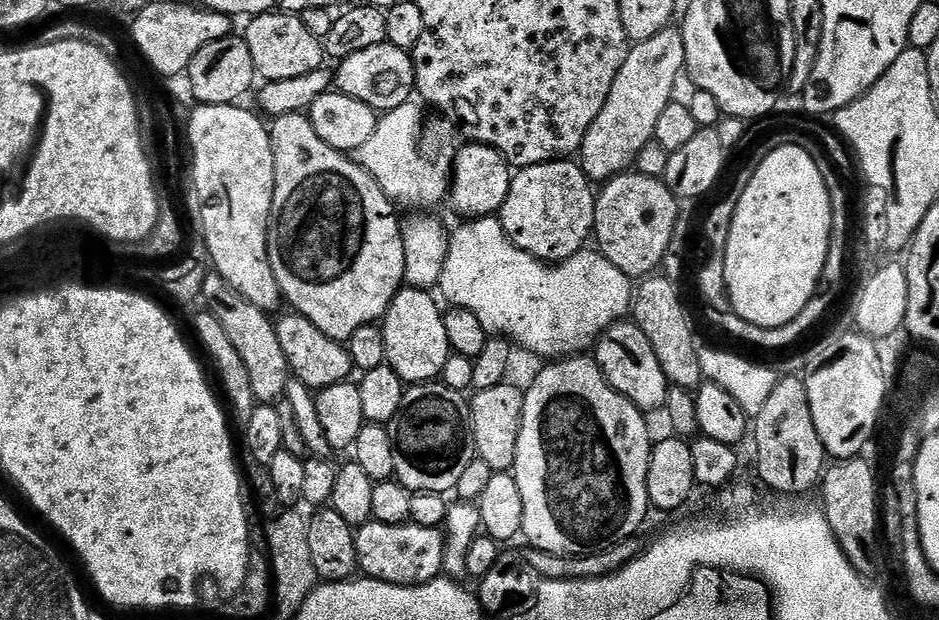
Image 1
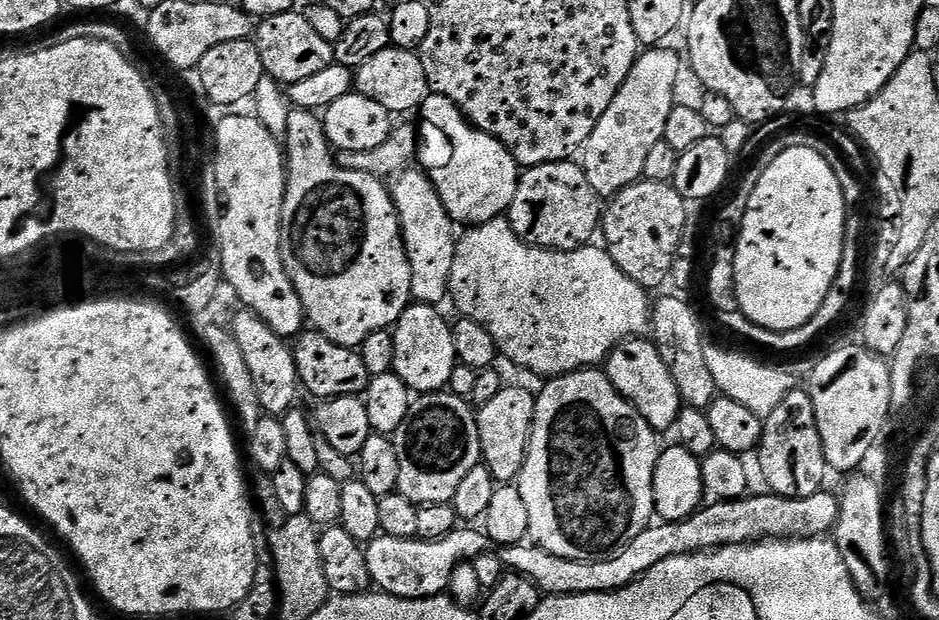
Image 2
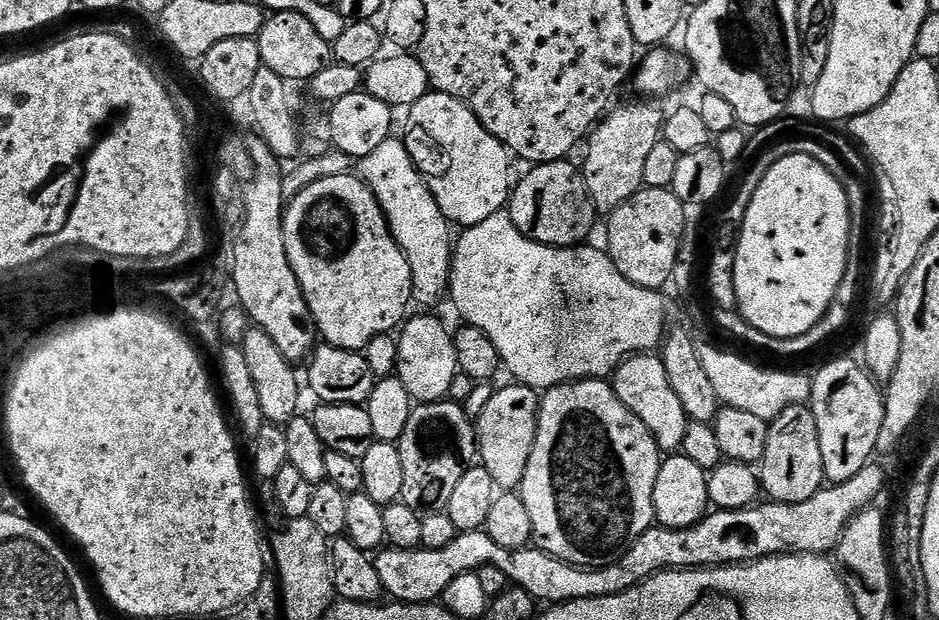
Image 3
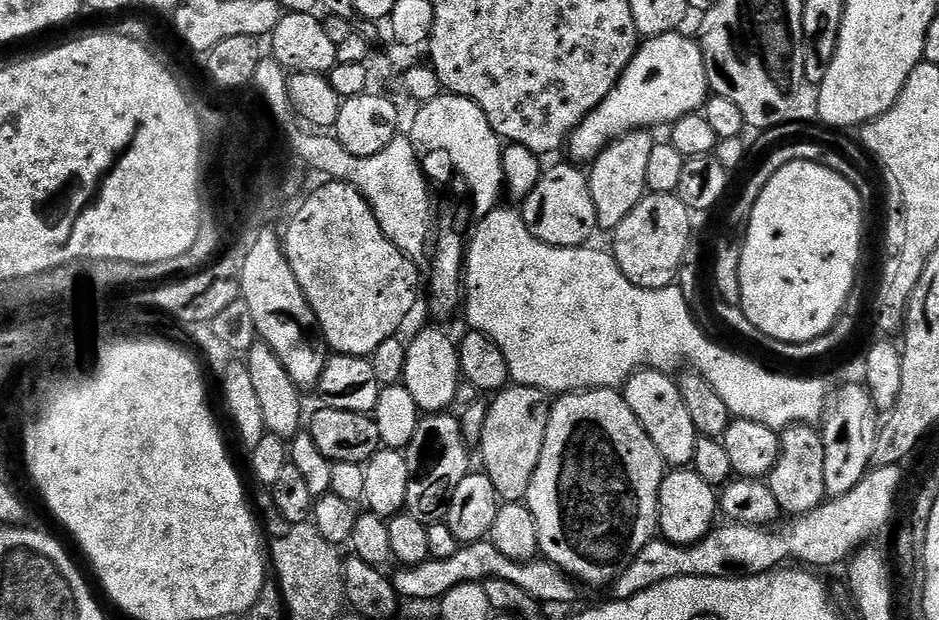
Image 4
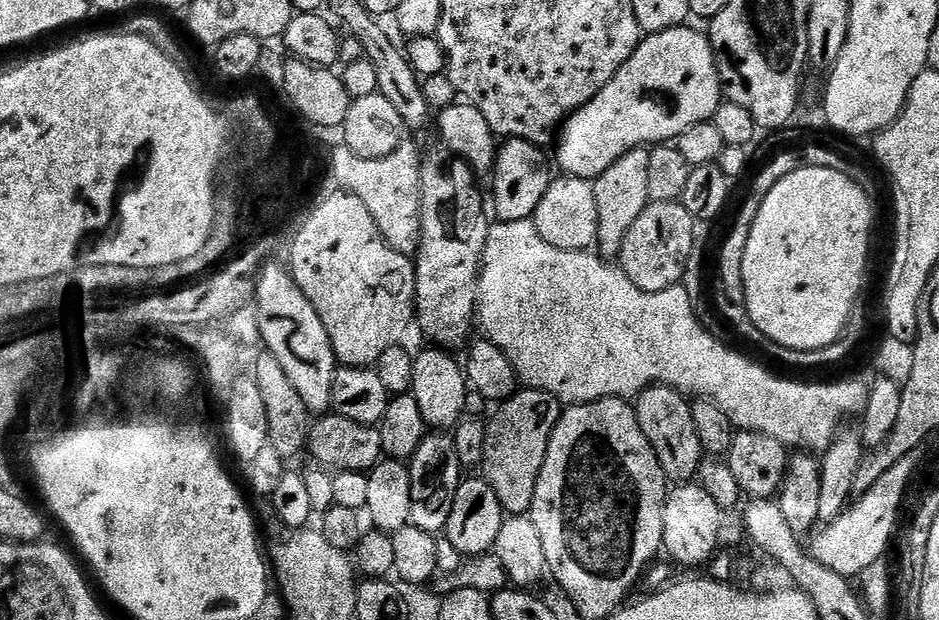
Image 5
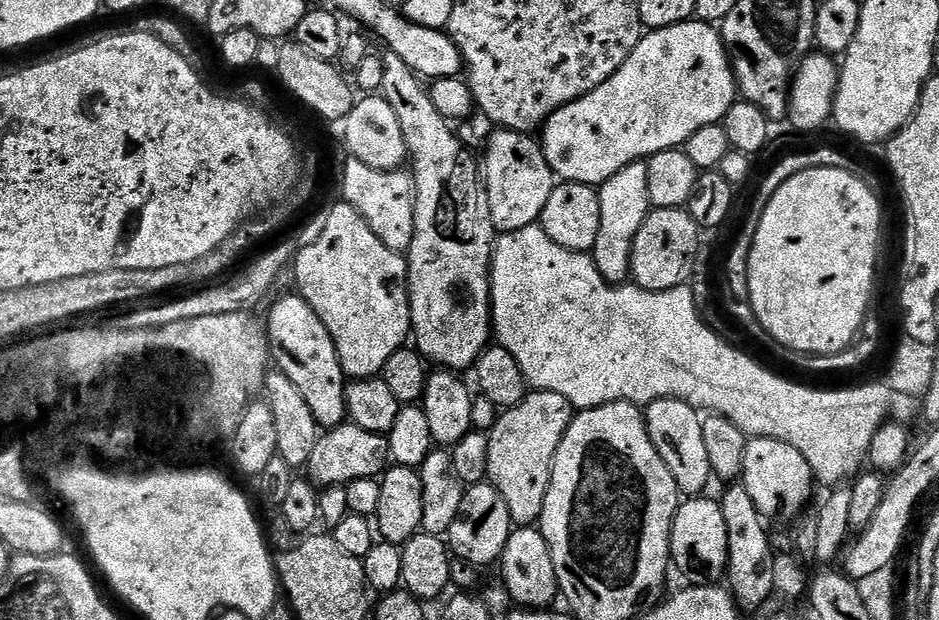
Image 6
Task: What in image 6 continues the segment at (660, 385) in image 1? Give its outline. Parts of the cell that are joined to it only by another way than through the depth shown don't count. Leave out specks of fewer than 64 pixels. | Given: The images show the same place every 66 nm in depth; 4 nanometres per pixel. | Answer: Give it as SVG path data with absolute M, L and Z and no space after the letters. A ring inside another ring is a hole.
M662 398L647 405L644 421L658 454L662 454L662 462L666 462L670 474L674 474L674 482L681 493L688 498L699 497L708 480L713 479L710 454L706 454L706 445L702 439L704 421L701 413L681 400Z

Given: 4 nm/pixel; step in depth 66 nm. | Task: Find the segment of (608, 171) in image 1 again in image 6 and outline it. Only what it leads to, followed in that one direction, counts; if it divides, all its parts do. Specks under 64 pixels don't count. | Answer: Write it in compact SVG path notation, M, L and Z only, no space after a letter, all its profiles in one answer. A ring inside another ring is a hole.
M647 163L631 164L605 184L599 185L600 209L602 222L598 226L598 242L590 253L593 262L604 278L612 284L625 283L632 275L632 247L638 230L642 230L642 222L646 222L652 211L650 202L650 174Z

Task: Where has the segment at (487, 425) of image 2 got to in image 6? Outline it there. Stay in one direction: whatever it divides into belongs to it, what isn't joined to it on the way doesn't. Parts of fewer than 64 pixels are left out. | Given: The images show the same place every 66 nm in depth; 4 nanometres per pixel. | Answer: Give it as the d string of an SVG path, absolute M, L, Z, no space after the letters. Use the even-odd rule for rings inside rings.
M529 391L513 408L499 413L496 425L488 432L488 479L502 494L502 502L510 509L513 525L532 526L542 514L546 502L546 490L550 490L550 478L554 466L554 454L562 446L562 438L570 426L574 409L572 404L553 392Z

